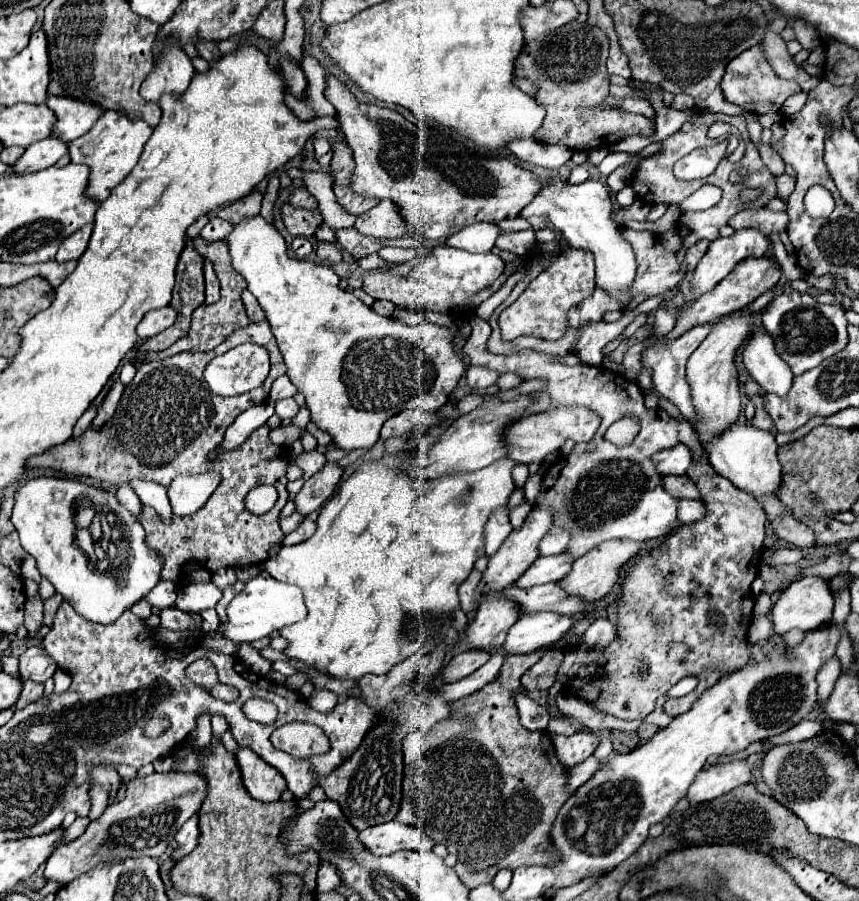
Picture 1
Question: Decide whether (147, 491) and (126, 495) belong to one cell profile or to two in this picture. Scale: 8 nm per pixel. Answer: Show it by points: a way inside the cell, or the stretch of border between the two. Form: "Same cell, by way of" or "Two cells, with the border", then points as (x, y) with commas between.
Two cells, with the border (127, 485), (130, 485), (130, 488), (134, 490), (134, 492), (138, 495), (140, 502), (142, 502), (143, 505)

